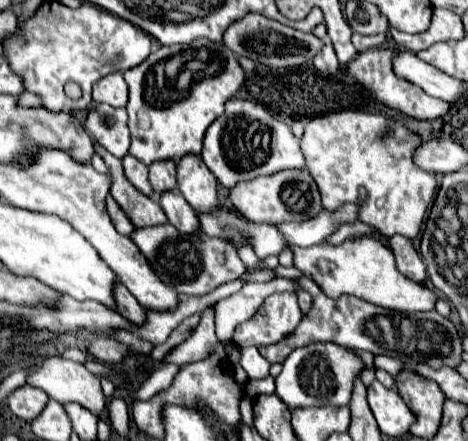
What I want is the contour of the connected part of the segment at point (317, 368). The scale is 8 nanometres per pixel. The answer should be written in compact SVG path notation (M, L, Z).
M317 342L295 348L283 362L283 372L275 378L275 394L293 410L309 406L347 406L353 390L355 374L361 374L363 362L343 346L333 342Z

